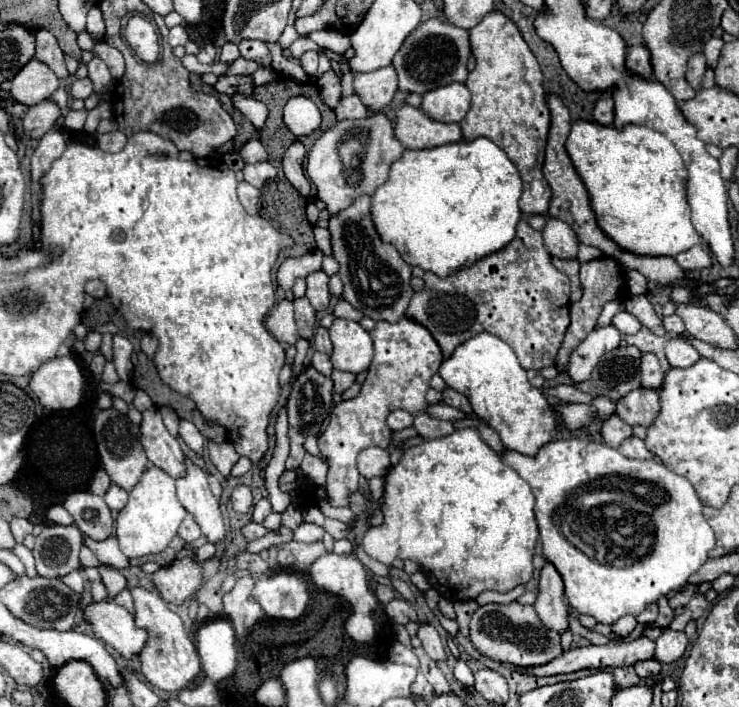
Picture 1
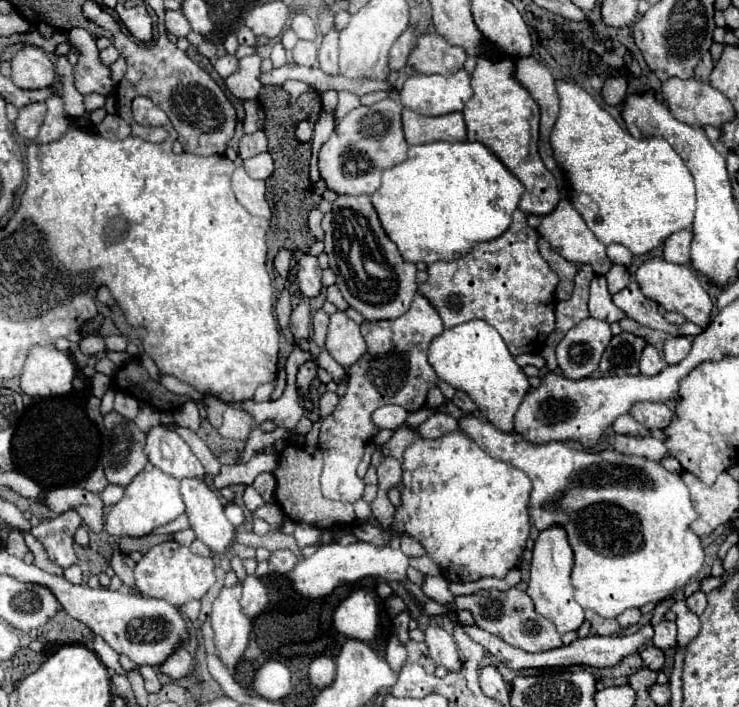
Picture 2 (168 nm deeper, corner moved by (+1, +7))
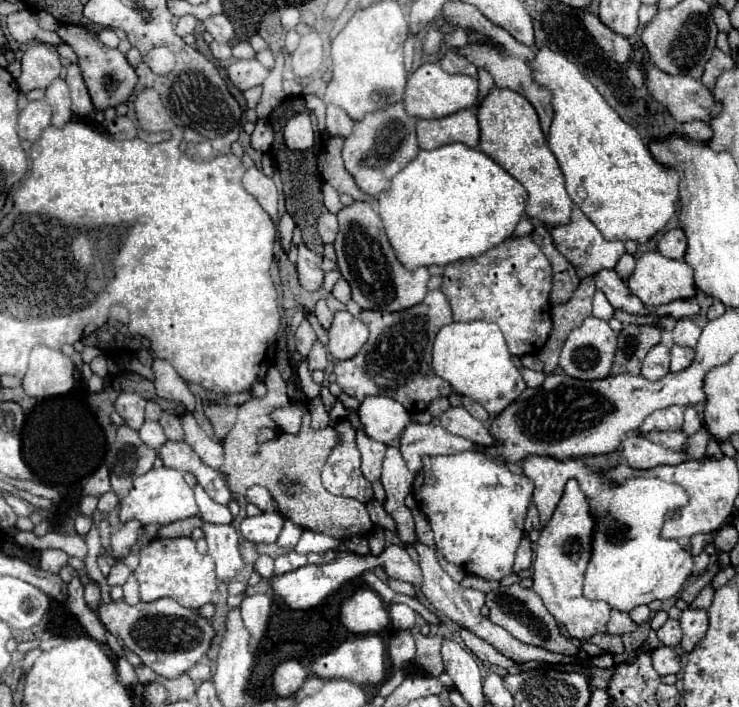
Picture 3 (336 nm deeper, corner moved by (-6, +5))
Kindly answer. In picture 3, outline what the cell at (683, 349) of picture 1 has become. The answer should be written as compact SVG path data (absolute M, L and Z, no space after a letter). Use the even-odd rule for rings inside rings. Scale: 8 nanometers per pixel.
M674 346L670 354L672 354L672 366L670 366L672 372L686 370L694 360L694 348L688 348L688 346Z

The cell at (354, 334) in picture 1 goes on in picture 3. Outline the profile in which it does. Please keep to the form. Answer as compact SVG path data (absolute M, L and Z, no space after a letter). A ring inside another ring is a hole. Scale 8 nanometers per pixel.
M342 310L334 314L332 328L328 332L330 344L328 350L336 360L354 358L368 340L368 328L350 312Z

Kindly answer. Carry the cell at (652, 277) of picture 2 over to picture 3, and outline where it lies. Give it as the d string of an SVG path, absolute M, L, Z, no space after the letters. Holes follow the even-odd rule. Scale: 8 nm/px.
M646 252L636 260L636 270L630 276L630 280L626 282L626 286L646 306L660 306L660 304L670 304L674 300L688 300L688 298L696 298L696 294L698 294L692 266L688 266L682 260L664 258L658 252Z

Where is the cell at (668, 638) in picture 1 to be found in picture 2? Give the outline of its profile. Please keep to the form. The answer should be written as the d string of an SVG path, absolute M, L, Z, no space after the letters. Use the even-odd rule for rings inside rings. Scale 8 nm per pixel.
M663 620L655 626L655 636L653 636L653 644L661 650L669 650L669 648L675 648L677 644L677 626L675 622L669 622L669 620Z

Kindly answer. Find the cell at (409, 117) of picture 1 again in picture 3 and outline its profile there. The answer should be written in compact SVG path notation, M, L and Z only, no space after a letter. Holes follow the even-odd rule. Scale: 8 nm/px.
M460 110L438 120L418 120L418 144L424 150L434 150L452 142L462 142L476 148L480 128L476 132L476 114L472 110Z

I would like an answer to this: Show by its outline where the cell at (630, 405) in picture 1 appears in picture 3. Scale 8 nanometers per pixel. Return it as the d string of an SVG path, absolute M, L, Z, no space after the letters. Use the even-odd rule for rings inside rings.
M668 406L664 410L652 412L640 426L640 432L652 432L652 430L680 430L682 428L682 406Z

